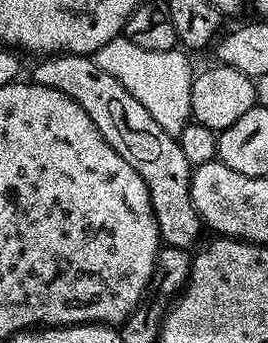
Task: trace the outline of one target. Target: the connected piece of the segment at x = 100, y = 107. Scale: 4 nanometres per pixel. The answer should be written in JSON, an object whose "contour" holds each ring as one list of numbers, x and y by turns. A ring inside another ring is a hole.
{"contour":[[57,53,41,58,37,63,40,64,33,69,31,82,58,89,82,105,90,121,98,125,98,133,102,133,110,149,114,149,114,153,118,153,118,157,122,157,122,161,126,161,126,165,130,165,130,169,134,169,134,173,146,181,161,240,170,247,195,248,202,224,194,209,194,201,190,201,190,181,194,168,186,161,179,138,158,125,137,98,132,97,110,73,98,67,95,58]]}

